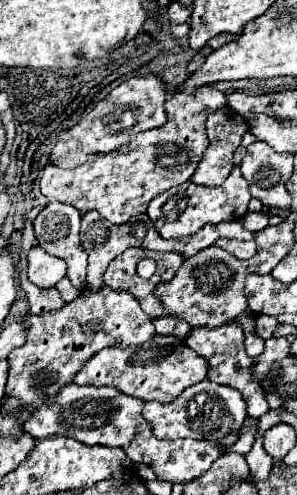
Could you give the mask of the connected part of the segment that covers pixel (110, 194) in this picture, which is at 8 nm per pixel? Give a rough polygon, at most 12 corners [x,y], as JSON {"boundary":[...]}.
{"boundary":[[225,93],[167,101],[167,123],[73,169],[43,167],[49,201],[115,225],[189,181]]}

